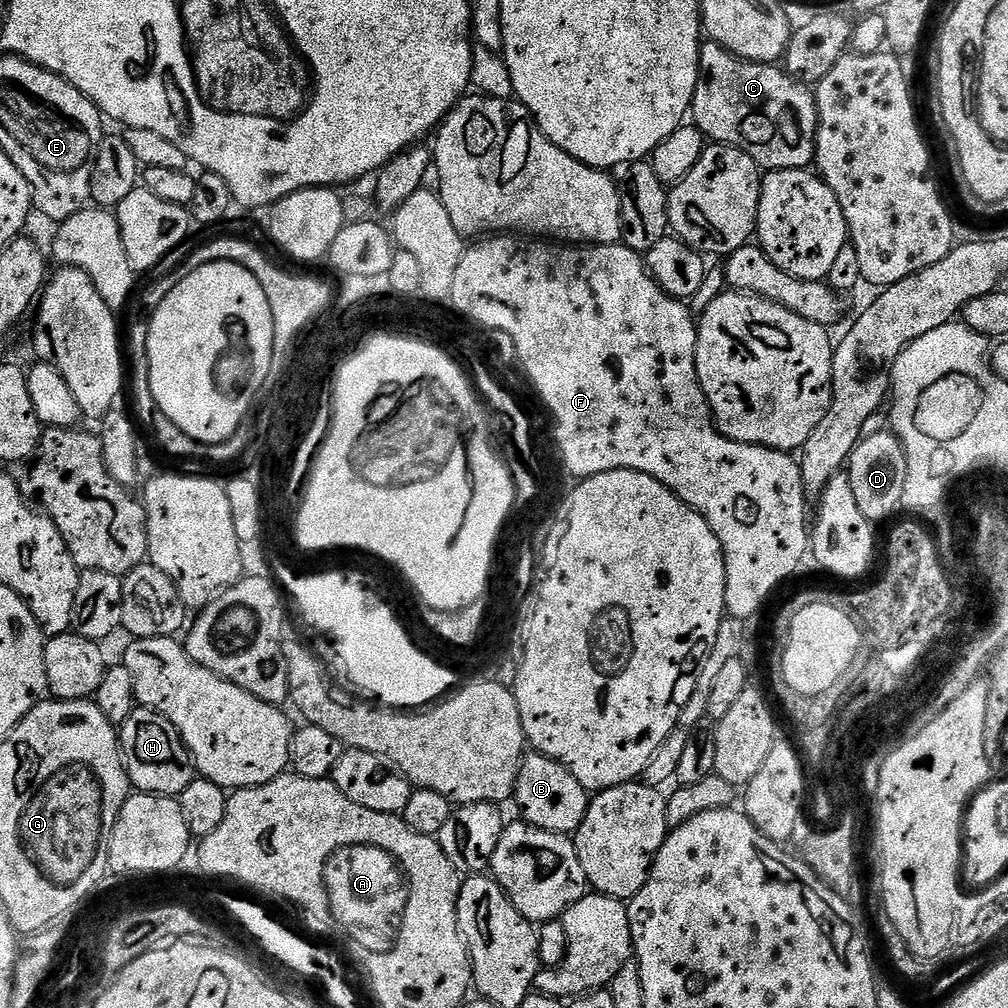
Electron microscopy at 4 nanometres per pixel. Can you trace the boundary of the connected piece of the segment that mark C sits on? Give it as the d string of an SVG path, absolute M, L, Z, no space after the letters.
M701 43L700 77L694 90L690 116L695 127L704 133L709 141L729 144L742 149L761 169L790 170L807 169L816 158L816 98L813 89L799 80L792 79L783 67L776 64L752 64L740 60L727 52L720 44Z

